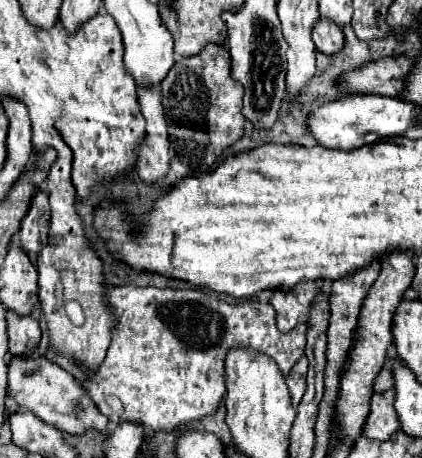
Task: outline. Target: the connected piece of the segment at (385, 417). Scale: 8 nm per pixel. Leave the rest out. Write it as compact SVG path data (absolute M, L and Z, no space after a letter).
M394 389L386 393L374 393L372 395L372 405L370 405L370 417L364 427L364 435L386 441L390 439L396 431L400 431L400 419L394 409Z

